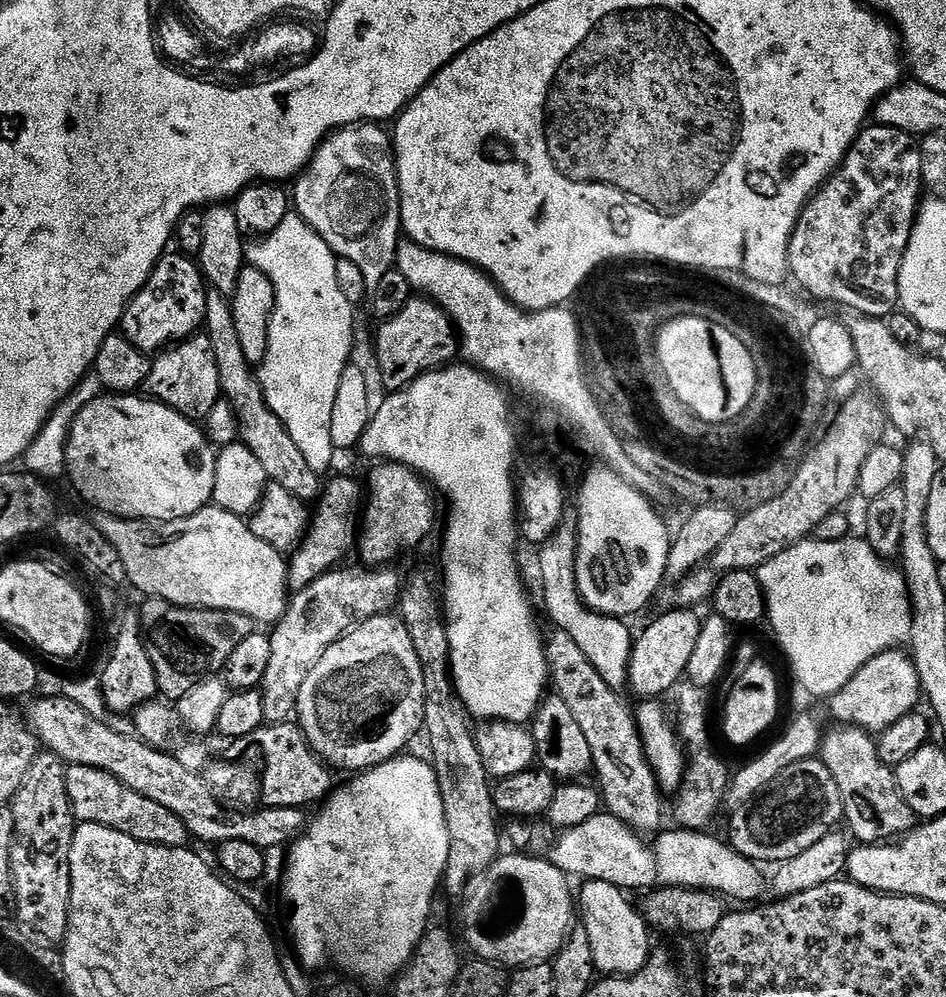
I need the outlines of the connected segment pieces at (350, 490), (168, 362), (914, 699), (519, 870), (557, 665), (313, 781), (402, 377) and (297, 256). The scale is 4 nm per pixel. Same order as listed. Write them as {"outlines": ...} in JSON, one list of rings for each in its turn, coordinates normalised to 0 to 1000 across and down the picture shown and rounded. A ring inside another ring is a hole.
{"outlines":[[[[355,477],[341,486],[338,501],[333,503],[326,533],[317,549],[308,555],[303,563],[304,588],[309,594],[318,594],[340,576],[352,573],[368,553],[378,546],[378,531],[383,525],[383,485],[372,477]]],[[[219,335],[200,337],[185,347],[179,347],[161,361],[161,370],[154,379],[151,392],[168,405],[174,405],[180,411],[192,415],[204,423],[219,422],[222,411],[234,404],[233,380],[230,379],[230,363],[226,363],[226,355]]],[[[956,652],[933,654],[920,662],[890,690],[874,703],[879,713],[881,723],[892,728],[911,730],[919,736],[929,736],[945,728],[949,720],[958,720],[958,716],[969,713],[974,705],[975,693],[968,665]]],[[[530,857],[514,873],[502,876],[490,890],[486,907],[486,923],[490,926],[490,939],[502,958],[521,967],[538,969],[557,969],[579,965],[592,954],[600,943],[600,936],[607,930],[607,891],[600,888],[601,880],[597,875],[584,867],[579,861],[570,863],[567,859]]],[[[591,632],[585,635],[584,639],[578,639],[577,653],[586,694],[594,700],[594,704],[598,704],[598,708],[603,708],[603,716],[607,716],[615,736],[619,736],[619,744],[624,744],[626,769],[629,777],[634,777],[632,789],[637,809],[643,816],[655,821],[675,837],[697,836],[700,830],[698,825],[702,822],[702,806],[698,803],[700,795],[691,772],[683,760],[669,711],[664,711],[663,704],[655,699],[656,695],[646,690],[641,680],[628,672],[603,636]]],[[[316,725],[290,726],[280,728],[268,736],[255,742],[244,743],[243,750],[254,756],[258,749],[270,743],[278,747],[281,756],[281,768],[278,781],[278,805],[285,810],[321,810],[335,802],[341,803],[352,793],[352,775],[348,767],[344,766],[333,752],[326,747],[326,741]]],[[[443,295],[437,296],[437,299],[433,303],[429,303],[429,307],[425,307],[425,311],[421,311],[421,315],[413,317],[411,321],[405,322],[401,326],[403,329],[399,328],[396,330],[396,347],[399,351],[400,364],[404,369],[405,382],[407,387],[410,389],[411,394],[423,393],[425,390],[431,388],[432,385],[437,385],[444,377],[449,377],[452,373],[460,373],[481,362],[484,357],[484,334],[482,332],[481,325],[478,324],[478,321],[474,316],[471,316],[468,311],[459,304],[458,301],[453,301]]],[[[305,215],[298,223],[298,227],[294,227],[294,231],[290,231],[285,236],[263,244],[260,249],[261,264],[265,268],[277,271],[277,275],[281,275],[281,279],[285,279],[285,283],[290,283],[290,295],[292,296],[292,310],[285,323],[285,347],[281,351],[281,359],[273,366],[275,386],[283,406],[290,411],[290,415],[294,415],[294,419],[300,424],[302,431],[307,431],[307,439],[311,439],[311,444],[315,446],[315,451],[319,451],[319,456],[323,459],[323,463],[328,463],[328,471],[339,475],[346,474],[345,471],[350,467],[351,456],[353,456],[351,440],[349,439],[349,427],[351,426],[351,416],[353,415],[353,403],[362,391],[359,380],[363,379],[364,372],[369,372],[370,369],[369,361],[371,359],[372,328],[374,324],[374,314],[372,315],[374,306],[368,302],[366,295],[362,295],[362,287],[357,287],[356,260],[355,254],[349,251],[349,247],[340,238],[318,217],[312,215]]]]}

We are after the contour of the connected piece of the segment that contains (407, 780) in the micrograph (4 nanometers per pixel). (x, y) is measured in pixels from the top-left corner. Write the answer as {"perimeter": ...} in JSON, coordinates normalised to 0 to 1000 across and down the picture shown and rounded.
{"perimeter":[[[420,760],[409,762],[399,770],[390,770],[382,773],[379,777],[372,780],[369,786],[364,786],[354,791],[341,803],[338,815],[334,823],[327,825],[320,836],[309,844],[304,855],[304,868],[300,871],[300,884],[296,891],[300,894],[300,903],[309,916],[304,919],[304,931],[309,934],[309,947],[313,950],[312,958],[322,972],[338,971],[346,965],[347,959],[369,980],[382,979],[385,983],[410,983],[413,984],[426,972],[427,968],[436,962],[440,950],[445,941],[448,940],[453,930],[452,918],[457,915],[457,902],[461,899],[461,890],[466,890],[469,876],[474,874],[474,862],[476,861],[476,837],[471,828],[471,816],[467,796],[463,788],[461,771],[457,769],[451,761],[427,762]]]}

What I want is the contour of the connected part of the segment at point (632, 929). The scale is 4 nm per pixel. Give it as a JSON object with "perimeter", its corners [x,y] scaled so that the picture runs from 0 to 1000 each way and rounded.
{"perimeter":[[[618,882],[611,891],[611,915],[617,918],[615,929],[624,937],[624,953],[628,953],[631,976],[644,979],[668,979],[685,966],[687,930],[675,910],[664,904],[661,896],[643,885]]]}

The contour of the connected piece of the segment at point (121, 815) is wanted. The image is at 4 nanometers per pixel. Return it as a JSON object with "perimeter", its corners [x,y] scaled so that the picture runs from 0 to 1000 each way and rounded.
{"perimeter":[[[74,766],[70,770],[70,796],[74,800],[76,816],[85,826],[107,826],[116,832],[125,832],[146,845],[170,847],[177,851],[192,851],[200,846],[199,829],[175,808],[137,792],[121,776],[104,772],[99,768]]]}

